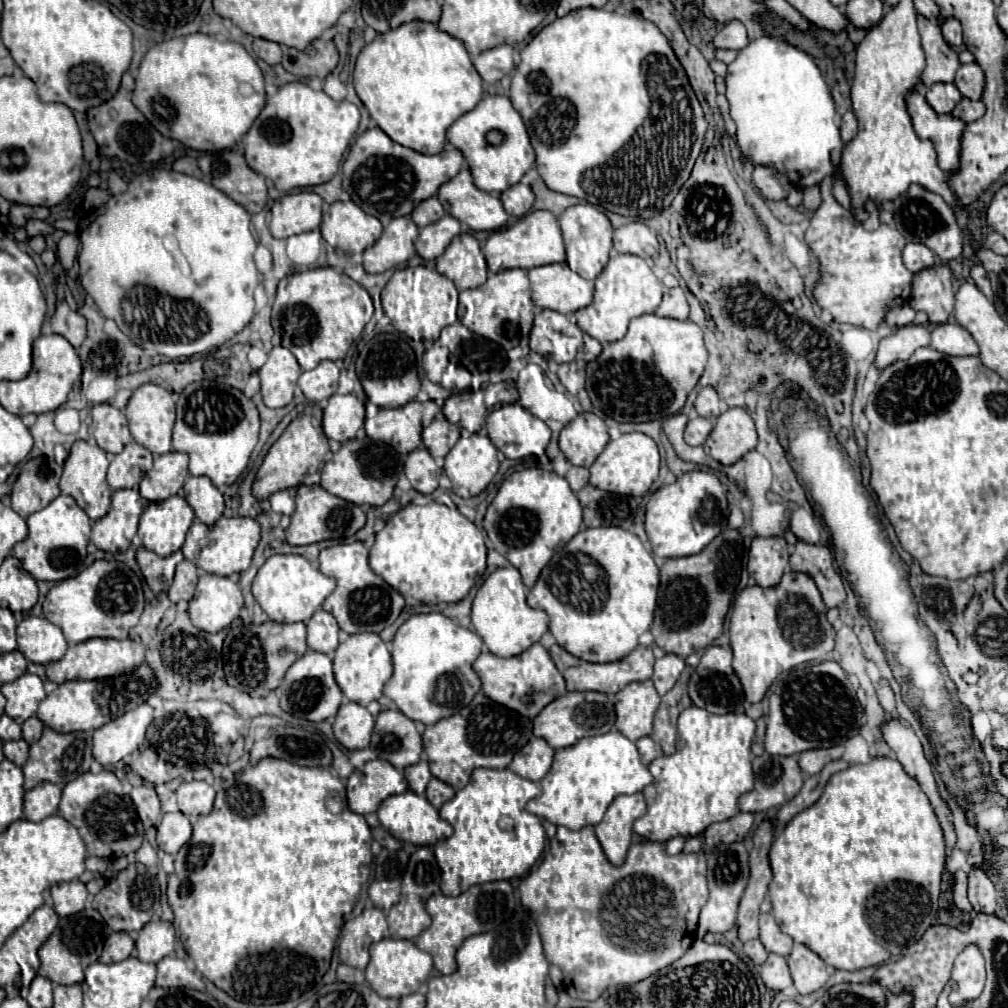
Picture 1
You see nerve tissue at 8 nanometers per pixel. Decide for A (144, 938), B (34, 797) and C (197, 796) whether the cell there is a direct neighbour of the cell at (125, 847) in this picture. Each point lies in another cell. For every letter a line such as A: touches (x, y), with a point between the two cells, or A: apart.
A: apart
B: touches (60, 799)
C: apart

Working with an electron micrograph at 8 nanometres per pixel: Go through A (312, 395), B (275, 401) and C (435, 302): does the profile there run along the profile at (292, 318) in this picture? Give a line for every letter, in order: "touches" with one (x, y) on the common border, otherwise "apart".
A: touches (317, 365)
B: touches (294, 356)
C: touches (368, 320)

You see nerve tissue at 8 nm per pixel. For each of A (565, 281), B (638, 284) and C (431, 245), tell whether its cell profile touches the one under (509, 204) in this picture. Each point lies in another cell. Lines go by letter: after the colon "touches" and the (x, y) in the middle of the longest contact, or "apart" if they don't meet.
A: apart
B: apart
C: apart

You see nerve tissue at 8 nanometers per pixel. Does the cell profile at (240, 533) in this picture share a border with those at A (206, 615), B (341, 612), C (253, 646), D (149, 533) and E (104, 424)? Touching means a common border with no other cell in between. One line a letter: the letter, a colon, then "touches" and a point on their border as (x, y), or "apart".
A: touches (217, 575)
B: apart
C: apart
D: touches (186, 533)
E: apart

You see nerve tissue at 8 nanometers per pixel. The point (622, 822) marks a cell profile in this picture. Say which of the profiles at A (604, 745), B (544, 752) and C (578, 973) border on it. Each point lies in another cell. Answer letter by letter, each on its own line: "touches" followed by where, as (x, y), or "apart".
A: touches (612, 801)
B: apart
C: touches (604, 852)

